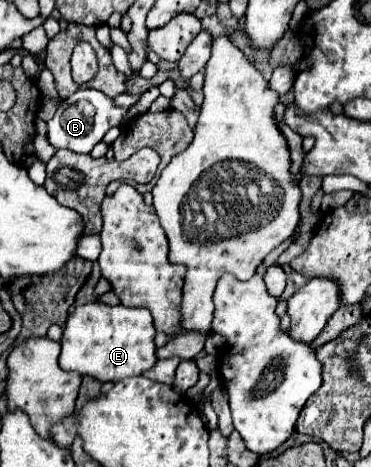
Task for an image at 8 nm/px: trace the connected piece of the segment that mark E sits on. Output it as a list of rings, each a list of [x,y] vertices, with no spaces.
[[[87,303],[77,307],[63,329],[59,365],[65,371],[89,375],[99,381],[121,381],[149,371],[155,363],[155,325],[145,307],[107,307],[101,303]]]

